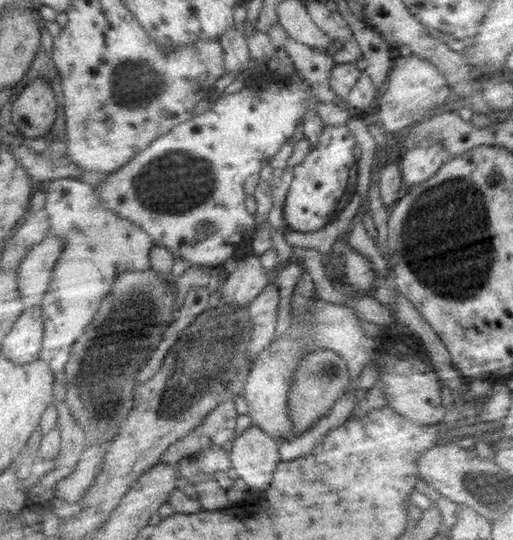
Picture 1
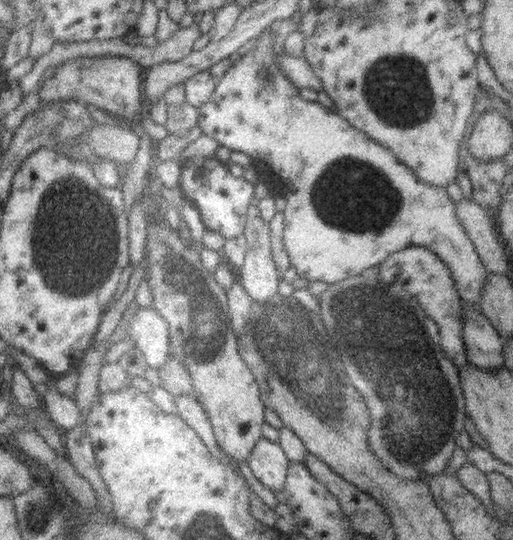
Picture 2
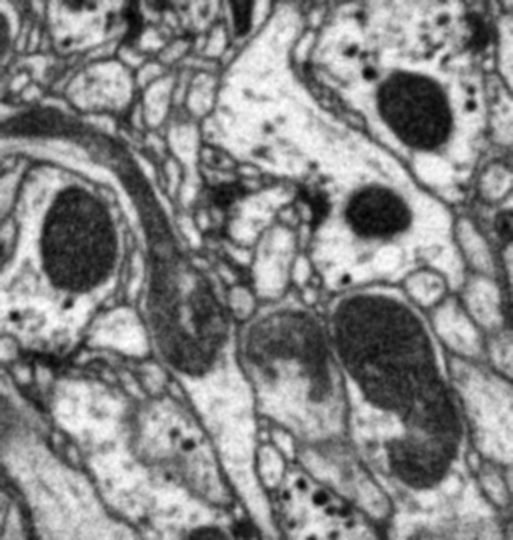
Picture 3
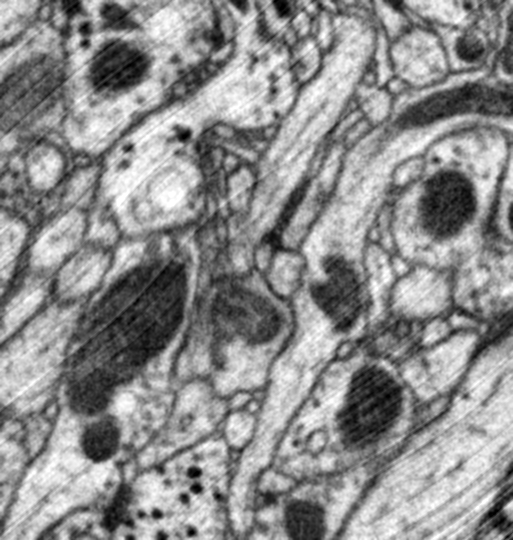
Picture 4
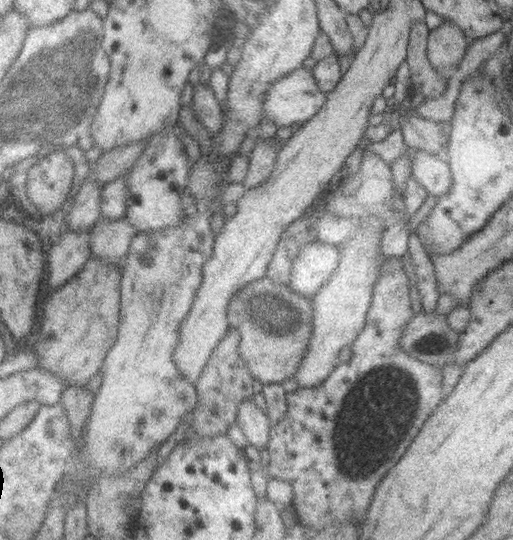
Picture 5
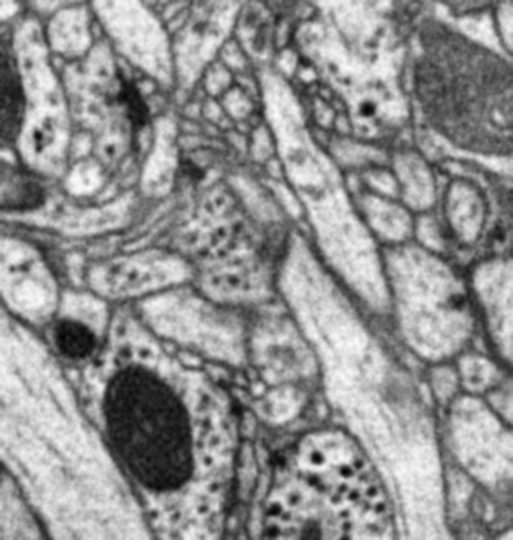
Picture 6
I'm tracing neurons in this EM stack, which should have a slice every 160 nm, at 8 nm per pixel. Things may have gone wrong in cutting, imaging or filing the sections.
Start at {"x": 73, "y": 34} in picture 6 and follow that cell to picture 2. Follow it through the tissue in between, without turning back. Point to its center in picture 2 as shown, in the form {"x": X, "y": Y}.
{"x": 113, "y": 84}

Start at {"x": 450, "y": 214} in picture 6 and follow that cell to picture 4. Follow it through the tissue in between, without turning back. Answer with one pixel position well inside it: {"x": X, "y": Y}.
{"x": 46, "y": 166}

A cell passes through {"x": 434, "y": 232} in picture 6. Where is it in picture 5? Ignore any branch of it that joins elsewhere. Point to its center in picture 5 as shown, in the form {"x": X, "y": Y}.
{"x": 65, "y": 260}

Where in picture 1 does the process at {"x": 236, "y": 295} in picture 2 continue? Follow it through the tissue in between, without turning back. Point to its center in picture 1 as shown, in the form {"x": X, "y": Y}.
{"x": 265, "y": 308}

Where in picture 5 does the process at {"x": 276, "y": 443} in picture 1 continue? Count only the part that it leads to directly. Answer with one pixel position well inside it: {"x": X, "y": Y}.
{"x": 255, "y": 425}

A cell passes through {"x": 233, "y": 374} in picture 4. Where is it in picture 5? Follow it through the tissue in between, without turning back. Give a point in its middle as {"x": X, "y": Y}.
{"x": 274, "y": 327}

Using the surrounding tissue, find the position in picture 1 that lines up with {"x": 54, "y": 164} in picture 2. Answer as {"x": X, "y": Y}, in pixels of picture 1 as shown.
{"x": 477, "y": 161}

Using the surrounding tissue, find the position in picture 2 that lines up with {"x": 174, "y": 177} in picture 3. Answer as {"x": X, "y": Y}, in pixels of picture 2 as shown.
{"x": 169, "y": 166}

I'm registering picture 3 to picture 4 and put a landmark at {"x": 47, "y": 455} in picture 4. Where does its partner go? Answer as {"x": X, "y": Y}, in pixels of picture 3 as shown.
{"x": 476, "y": 485}

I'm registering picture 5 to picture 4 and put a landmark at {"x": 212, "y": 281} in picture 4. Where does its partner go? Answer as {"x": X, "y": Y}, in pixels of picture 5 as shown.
{"x": 222, "y": 277}

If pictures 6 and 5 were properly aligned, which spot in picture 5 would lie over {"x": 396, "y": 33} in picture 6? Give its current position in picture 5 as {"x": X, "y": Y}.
{"x": 129, "y": 18}

